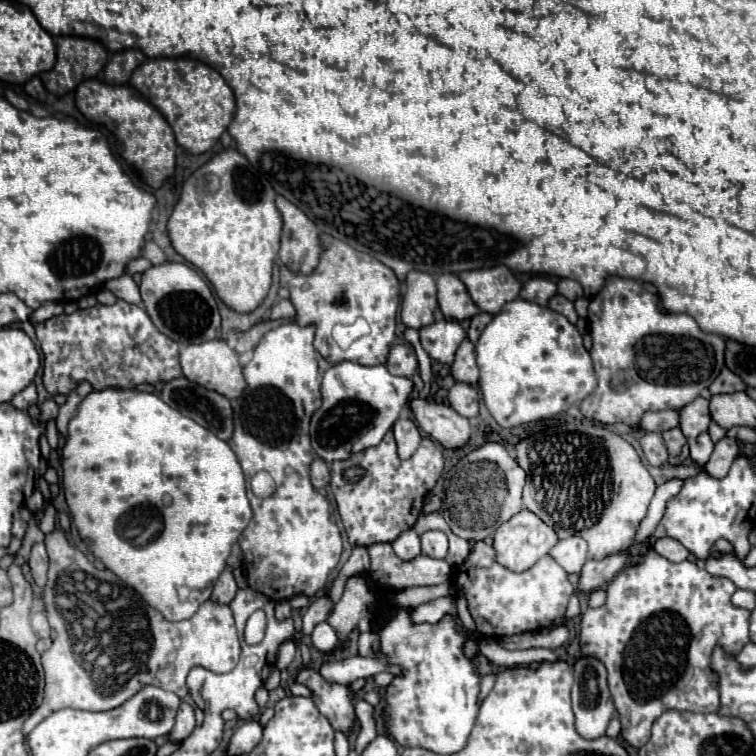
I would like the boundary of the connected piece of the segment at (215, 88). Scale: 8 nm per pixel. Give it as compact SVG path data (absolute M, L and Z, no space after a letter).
M194 60L144 62L134 70L130 86L142 92L142 96L162 112L176 134L176 142L190 154L208 152L228 128L236 110L234 94L224 78L216 70Z

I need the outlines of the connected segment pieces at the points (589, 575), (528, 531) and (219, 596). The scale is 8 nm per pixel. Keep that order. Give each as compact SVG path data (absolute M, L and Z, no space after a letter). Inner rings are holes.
M618 550L602 560L588 560L580 572L580 586L578 592L592 592L598 588L608 586L608 582L626 566L628 550Z
M522 510L508 522L504 522L496 532L494 532L494 548L496 548L496 558L502 566L514 570L514 572L524 572L530 566L534 566L542 556L550 552L558 542L556 532L546 526L534 512Z
M226 568L226 570L220 574L220 578L216 580L210 600L216 602L216 604L228 604L228 602L234 598L236 590L238 590L238 588L236 588L236 582L234 582L234 578L232 578L232 572L230 572L230 568Z

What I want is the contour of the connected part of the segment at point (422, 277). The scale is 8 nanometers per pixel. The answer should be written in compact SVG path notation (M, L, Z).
M410 272L406 276L406 292L402 298L402 322L410 328L424 328L430 326L434 322L434 310L438 308L438 300L436 300L436 284L434 278L426 272Z

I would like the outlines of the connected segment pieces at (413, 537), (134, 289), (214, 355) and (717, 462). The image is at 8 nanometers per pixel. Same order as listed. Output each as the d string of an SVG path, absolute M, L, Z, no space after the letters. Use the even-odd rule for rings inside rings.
M410 528L392 542L392 548L398 558L412 560L420 554L420 536L416 534L414 528Z
M122 274L118 278L112 278L102 284L102 288L108 288L116 298L126 300L130 304L140 304L140 294L138 294L138 284L132 280L132 276Z
M210 340L210 342L186 346L180 352L180 366L182 366L182 374L190 382L204 386L208 390L214 390L226 396L228 400L238 398L238 394L242 394L242 390L246 388L246 382L242 378L242 366L238 364L238 356L224 340Z
M722 438L716 444L716 448L714 448L710 460L706 462L704 470L714 478L724 478L736 456L738 456L738 442L730 440L730 438Z

